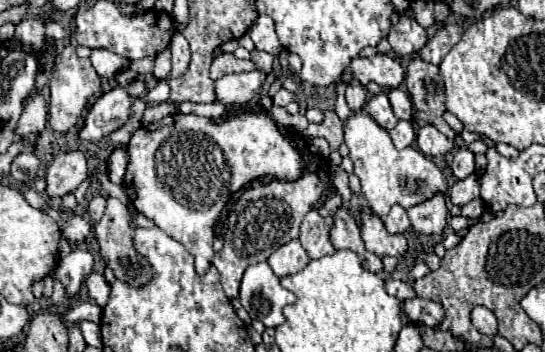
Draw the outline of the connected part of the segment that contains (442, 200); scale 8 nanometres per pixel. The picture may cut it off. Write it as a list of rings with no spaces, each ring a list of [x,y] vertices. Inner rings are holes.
[[[436,193],[432,199],[410,207],[408,209],[408,217],[410,217],[412,227],[416,231],[424,233],[424,235],[442,233],[442,229],[446,225],[446,217],[448,217],[446,195],[444,193]]]

